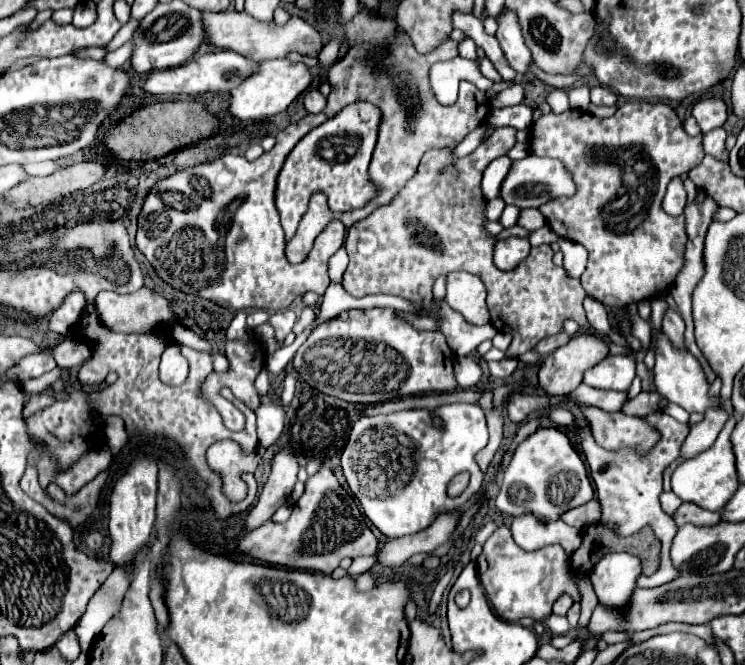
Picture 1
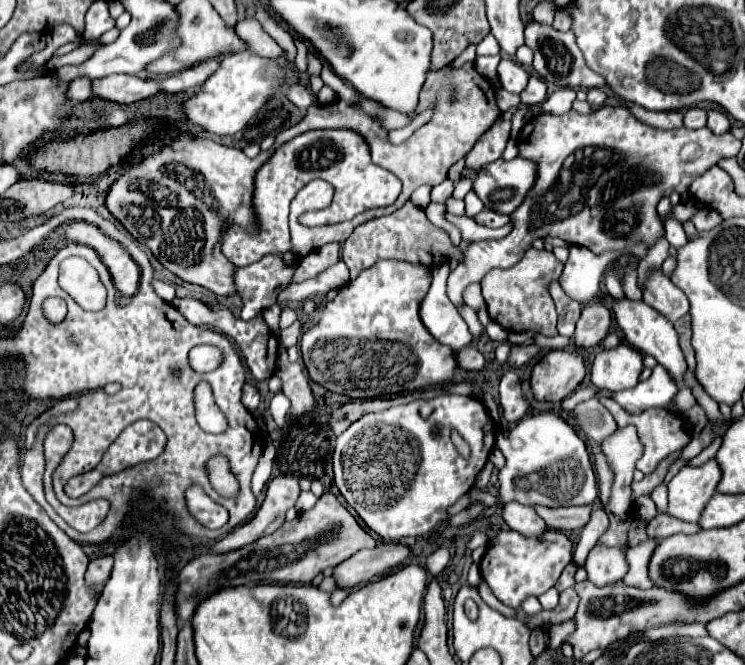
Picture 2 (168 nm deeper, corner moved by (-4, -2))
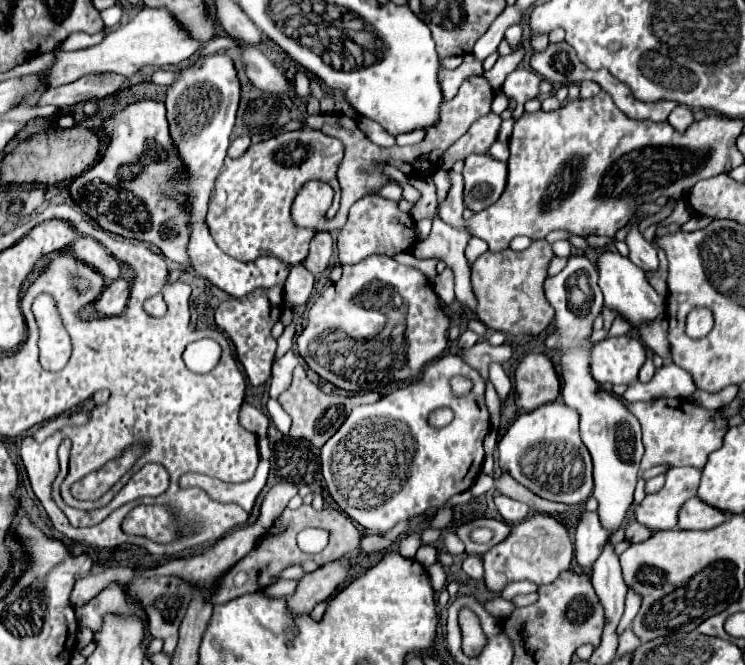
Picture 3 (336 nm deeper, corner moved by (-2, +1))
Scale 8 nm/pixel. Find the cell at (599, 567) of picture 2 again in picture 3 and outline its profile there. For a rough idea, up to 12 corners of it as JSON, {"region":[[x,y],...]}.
{"region":[[596,512],[576,526],[574,556],[590,572],[608,532]]}

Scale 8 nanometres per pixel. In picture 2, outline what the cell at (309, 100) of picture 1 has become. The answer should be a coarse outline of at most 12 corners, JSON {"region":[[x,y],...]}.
{"region":[[290,85],[288,97],[298,109],[316,103],[310,87]]}

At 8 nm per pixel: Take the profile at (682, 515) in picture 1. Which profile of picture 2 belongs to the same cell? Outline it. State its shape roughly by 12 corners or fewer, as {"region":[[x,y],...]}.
{"region":[[658,513],[646,527],[652,539],[674,533],[696,533],[696,523],[684,523]]}

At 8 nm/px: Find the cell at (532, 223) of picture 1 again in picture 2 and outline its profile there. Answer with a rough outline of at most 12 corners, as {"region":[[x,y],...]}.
{"region":[[446,213],[446,219],[460,229],[462,241],[474,243],[482,239],[504,237],[510,225],[488,229],[474,219]]}

